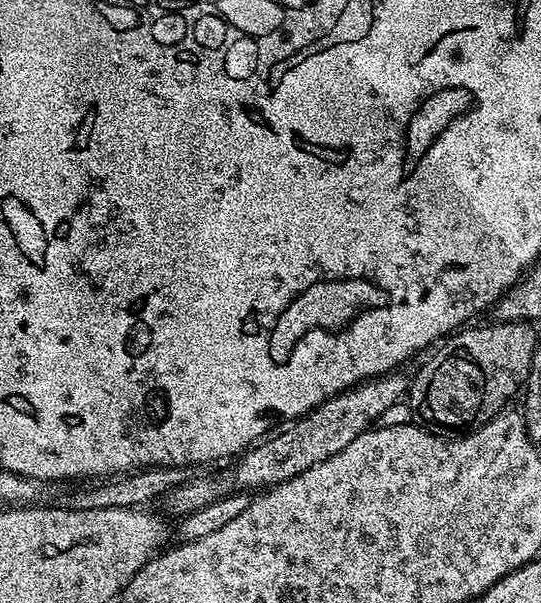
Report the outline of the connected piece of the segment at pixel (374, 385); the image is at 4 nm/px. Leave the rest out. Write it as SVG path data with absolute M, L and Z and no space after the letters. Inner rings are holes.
M390 372L352 386L350 390L344 390L334 398L328 398L302 418L288 423L282 429L285 430L282 434L274 433L250 446L240 455L241 463L238 466L221 470L214 478L189 476L185 482L179 483L159 498L159 504L162 506L160 509L166 515L174 514L174 519L180 520L191 512L199 512L199 508L207 508L207 504L228 494L264 492L307 472L307 468L315 468L315 464L323 464L323 460L343 452L343 448L347 448L347 444L351 444L355 436L380 423L384 419L381 417L400 398L402 401L406 397L409 383L410 379L404 378L401 372Z

